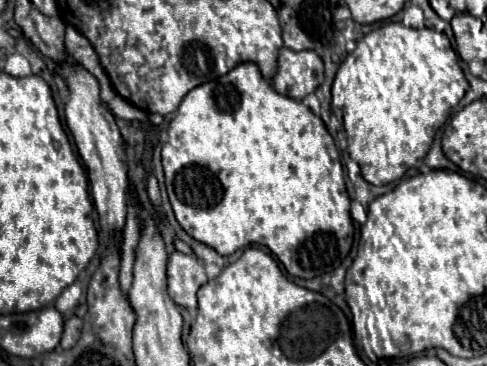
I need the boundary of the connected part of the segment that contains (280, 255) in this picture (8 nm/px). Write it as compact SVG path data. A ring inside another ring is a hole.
M242 62L228 74L224 74L216 80L210 80L206 84L200 84L192 92L188 92L188 96L184 96L174 120L168 126L168 142L162 146L162 166L164 166L164 174L166 174L168 198L170 198L170 204L172 204L178 224L184 228L186 234L190 234L194 240L210 246L220 256L234 254L238 248L244 248L250 244L260 244L260 246L266 246L272 254L276 254L276 258L284 264L288 274L300 276L300 278L314 278L314 276L336 270L338 264L348 256L348 252L352 248L354 226L352 226L352 218L350 218L350 198L346 192L344 172L342 172L340 156L338 156L332 136L328 134L320 116L312 114L312 110L308 106L304 106L300 100L280 96L270 86L270 82L262 78L262 74L254 62Z

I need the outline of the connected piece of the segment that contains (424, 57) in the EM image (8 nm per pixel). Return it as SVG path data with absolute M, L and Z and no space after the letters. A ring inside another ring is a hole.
M388 22L388 24L384 24L384 26L376 28L376 30L372 30L370 34L366 34L366 36L356 44L356 50L350 52L350 54L346 56L346 60L340 64L338 74L336 74L331 88L331 108L334 114L338 115L341 113L343 127L348 135L348 154L350 158L360 166L360 172L362 172L362 176L364 176L366 182L370 182L370 184L374 184L374 186L380 186L380 184L390 184L390 182L402 178L402 176L406 174L406 170L410 170L420 158L424 158L424 156L428 154L436 130L448 120L450 110L462 100L462 96L466 94L466 90L468 90L468 80L464 78L462 68L458 66L458 56L456 56L456 52L452 50L450 40L446 38L446 34L440 36L438 32L434 32L434 30L430 30L430 28L418 28L418 30L416 30L416 28L406 28L406 26L400 24L400 22Z

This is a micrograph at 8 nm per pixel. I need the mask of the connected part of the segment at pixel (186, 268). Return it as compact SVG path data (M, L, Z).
M172 252L168 258L168 296L184 308L196 308L196 292L206 284L204 264L194 254Z

